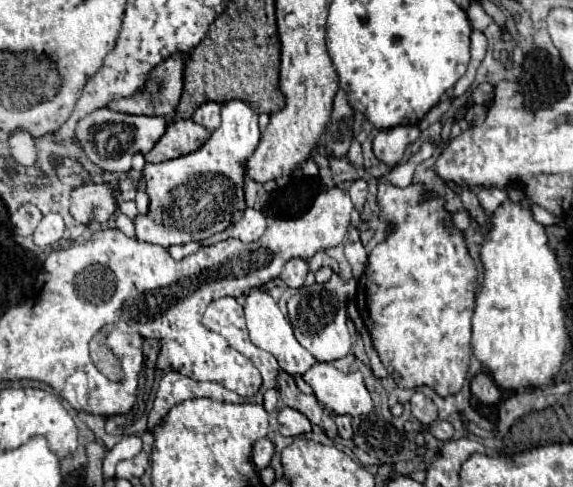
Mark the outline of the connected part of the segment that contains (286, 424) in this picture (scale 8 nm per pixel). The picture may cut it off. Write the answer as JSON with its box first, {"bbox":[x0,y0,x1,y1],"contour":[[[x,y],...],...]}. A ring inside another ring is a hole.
{"bbox":[279,408,311,436],"contour":[[[281,408],[279,410],[279,432],[283,436],[299,436],[299,434],[311,432],[311,422],[293,408]]]}

